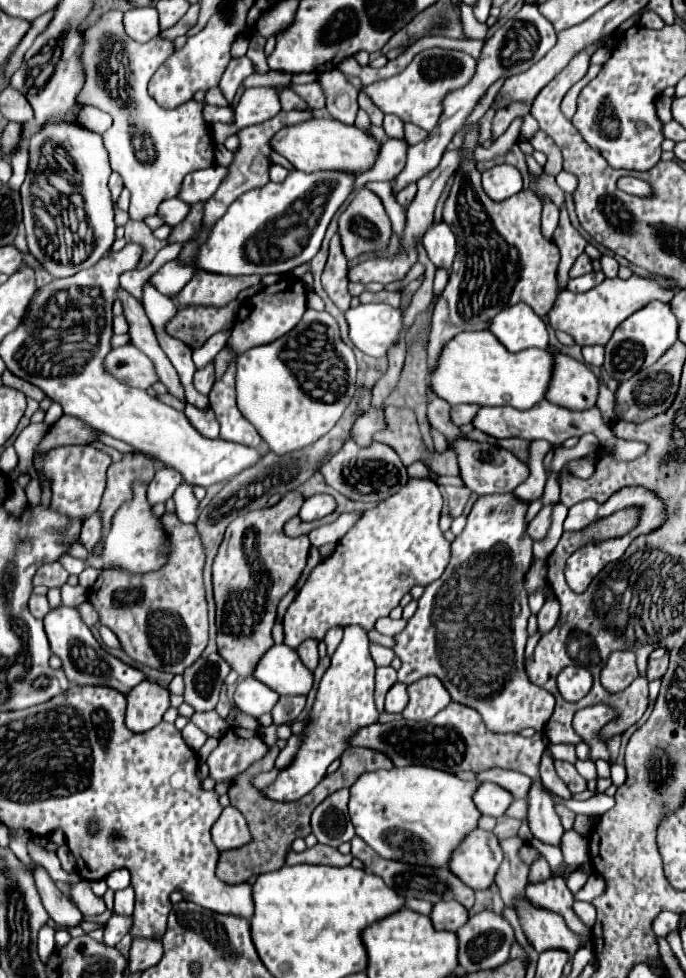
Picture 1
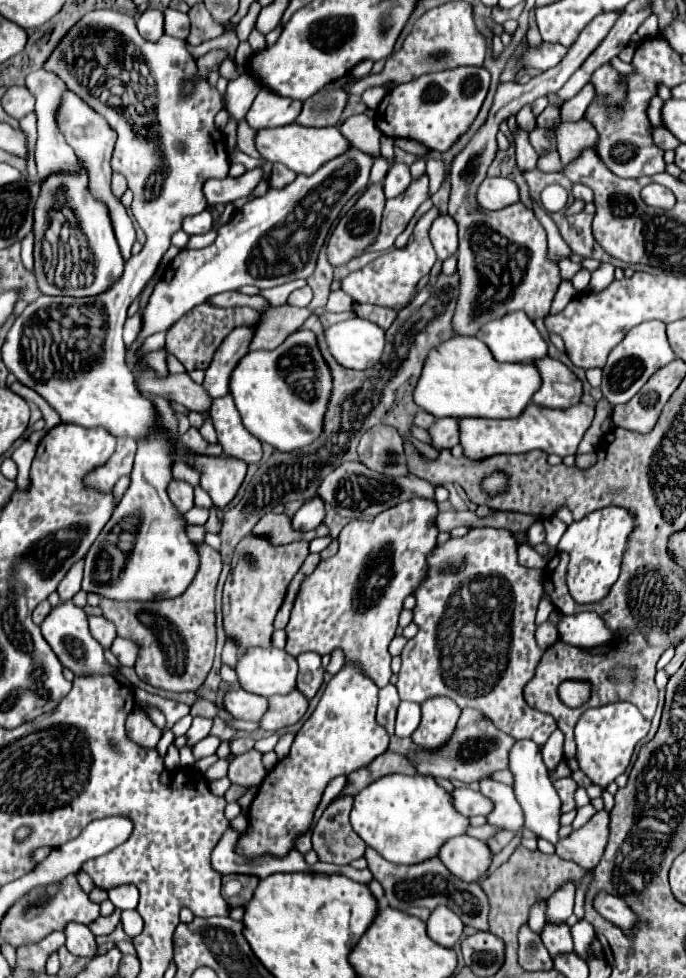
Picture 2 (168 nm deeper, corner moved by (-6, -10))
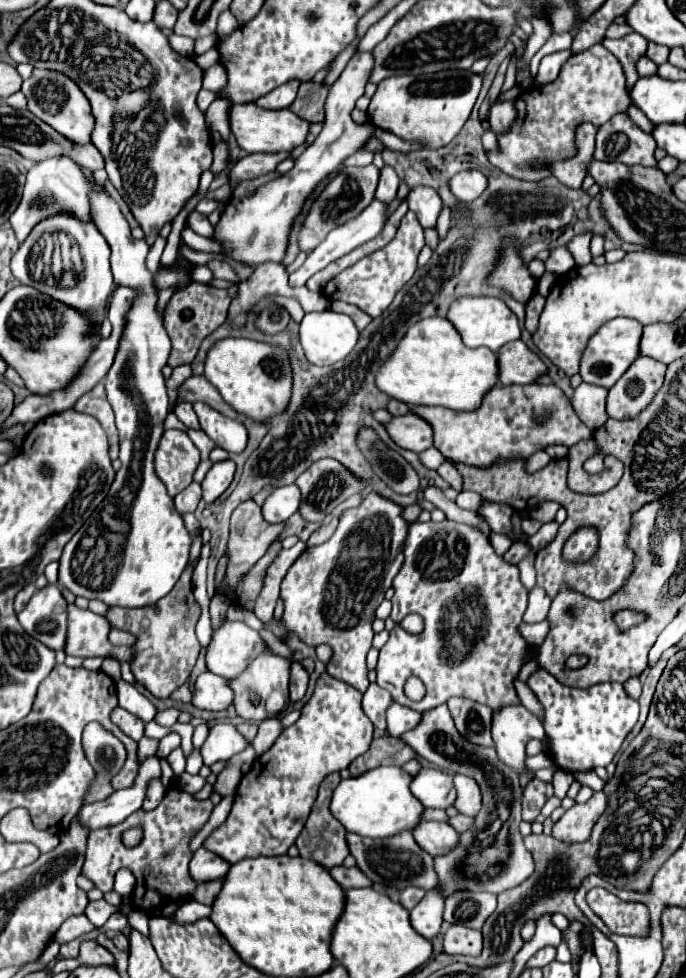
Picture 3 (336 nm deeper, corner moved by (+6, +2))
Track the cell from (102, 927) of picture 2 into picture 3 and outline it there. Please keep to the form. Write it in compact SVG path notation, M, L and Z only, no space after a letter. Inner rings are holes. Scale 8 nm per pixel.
M77 914L75 918L69 918L69 920L61 926L61 930L57 930L55 940L57 940L59 944L65 944L65 942L69 942L69 940L79 938L79 936L85 934L85 932L91 932L91 930L95 930L95 926L89 922L89 918L87 918L85 914Z

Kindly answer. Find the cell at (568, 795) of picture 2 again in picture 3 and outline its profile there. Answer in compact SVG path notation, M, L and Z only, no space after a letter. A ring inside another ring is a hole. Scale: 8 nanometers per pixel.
M533 778L527 788L523 790L523 820L533 822L539 814L543 804L553 796L553 784Z

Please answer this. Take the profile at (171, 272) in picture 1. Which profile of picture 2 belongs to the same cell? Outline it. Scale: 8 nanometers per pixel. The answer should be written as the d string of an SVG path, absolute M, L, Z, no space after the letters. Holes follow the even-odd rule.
M351 146L341 156L325 162L311 176L299 174L289 186L281 190L271 188L265 196L243 204L231 222L221 226L219 236L211 246L179 252L149 296L147 306L141 310L141 332L127 348L127 360L137 356L145 338L155 332L169 330L183 314L215 294L237 290L245 284L273 288L297 278L309 278L315 270L317 254L325 236L341 208L351 196L367 188L373 162L375 158L371 154Z

